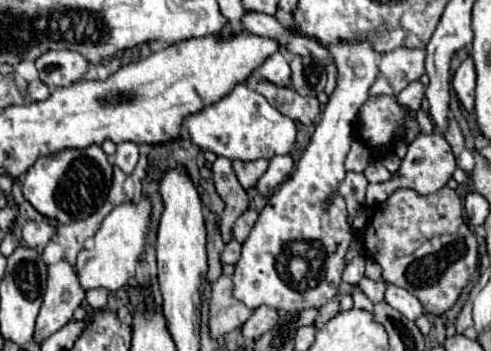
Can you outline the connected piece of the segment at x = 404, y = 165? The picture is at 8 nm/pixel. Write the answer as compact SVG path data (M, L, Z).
M431 133L431 135L417 135L411 143L409 143L409 151L401 161L401 167L391 175L389 181L383 183L375 183L367 187L367 197L365 197L365 209L375 209L379 207L393 191L397 189L413 189L419 195L429 195L439 191L441 187L447 185L447 181L451 179L453 171L455 171L457 163L455 163L455 155L449 147L449 143L445 141L443 135L439 133Z

